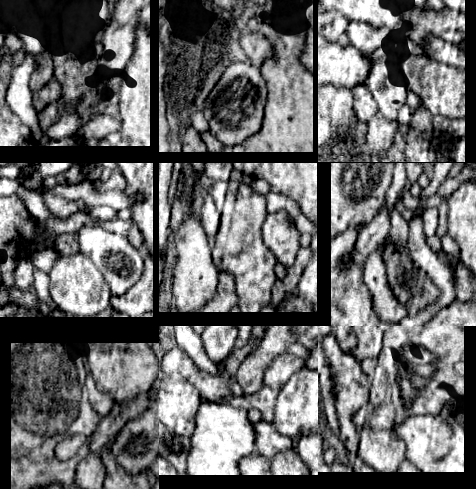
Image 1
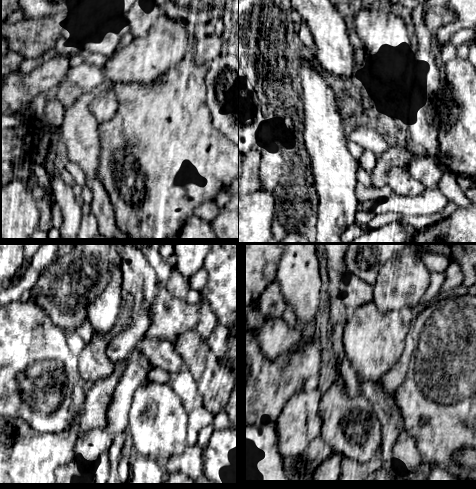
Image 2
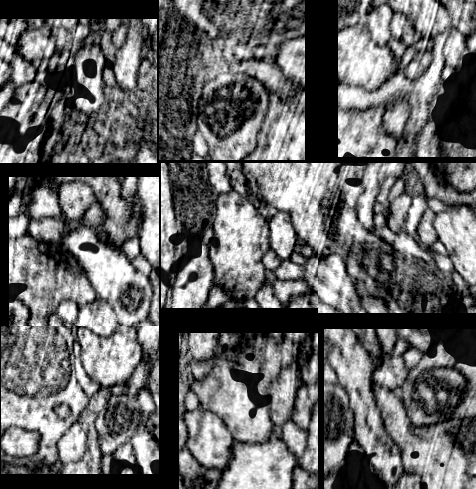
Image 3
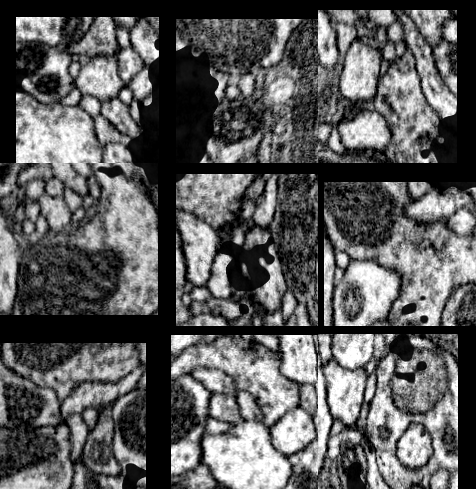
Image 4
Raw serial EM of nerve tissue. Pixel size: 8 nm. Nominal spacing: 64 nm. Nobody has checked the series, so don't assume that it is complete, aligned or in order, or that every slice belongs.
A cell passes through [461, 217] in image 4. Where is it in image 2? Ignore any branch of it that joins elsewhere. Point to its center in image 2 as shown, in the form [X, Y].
[430, 203]

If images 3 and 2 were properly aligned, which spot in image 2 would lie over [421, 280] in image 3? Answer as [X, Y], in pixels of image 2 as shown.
[60, 277]

